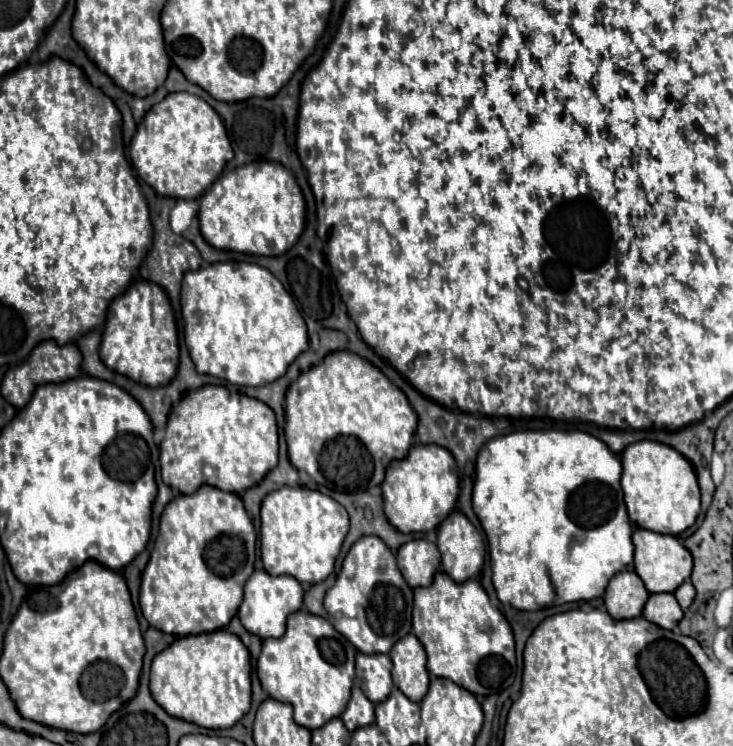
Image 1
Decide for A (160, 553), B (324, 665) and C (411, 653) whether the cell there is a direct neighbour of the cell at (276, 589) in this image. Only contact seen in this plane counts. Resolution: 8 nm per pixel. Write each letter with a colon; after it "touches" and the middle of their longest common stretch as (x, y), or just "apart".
A: touches (242, 591)
B: touches (285, 625)
C: apart

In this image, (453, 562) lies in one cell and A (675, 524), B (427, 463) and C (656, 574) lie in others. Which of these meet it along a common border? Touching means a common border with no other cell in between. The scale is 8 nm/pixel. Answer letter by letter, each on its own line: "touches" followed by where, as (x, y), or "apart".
A: apart
B: touches (444, 520)
C: apart

